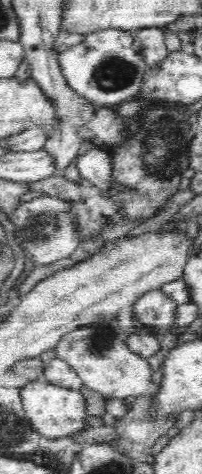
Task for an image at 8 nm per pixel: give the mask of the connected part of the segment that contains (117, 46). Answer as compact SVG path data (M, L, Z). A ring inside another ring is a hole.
M106 29L88 33L82 44L60 54L60 68L70 87L106 107L130 100L137 93L148 67L135 29Z

